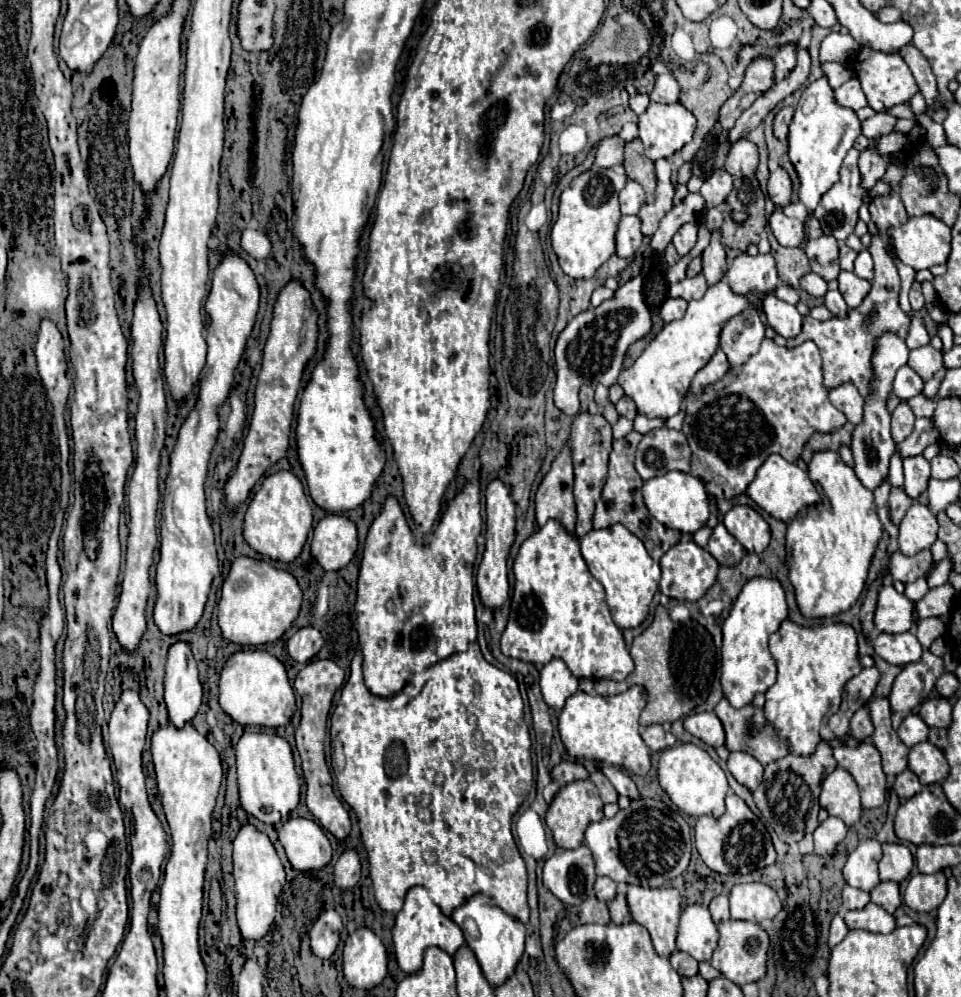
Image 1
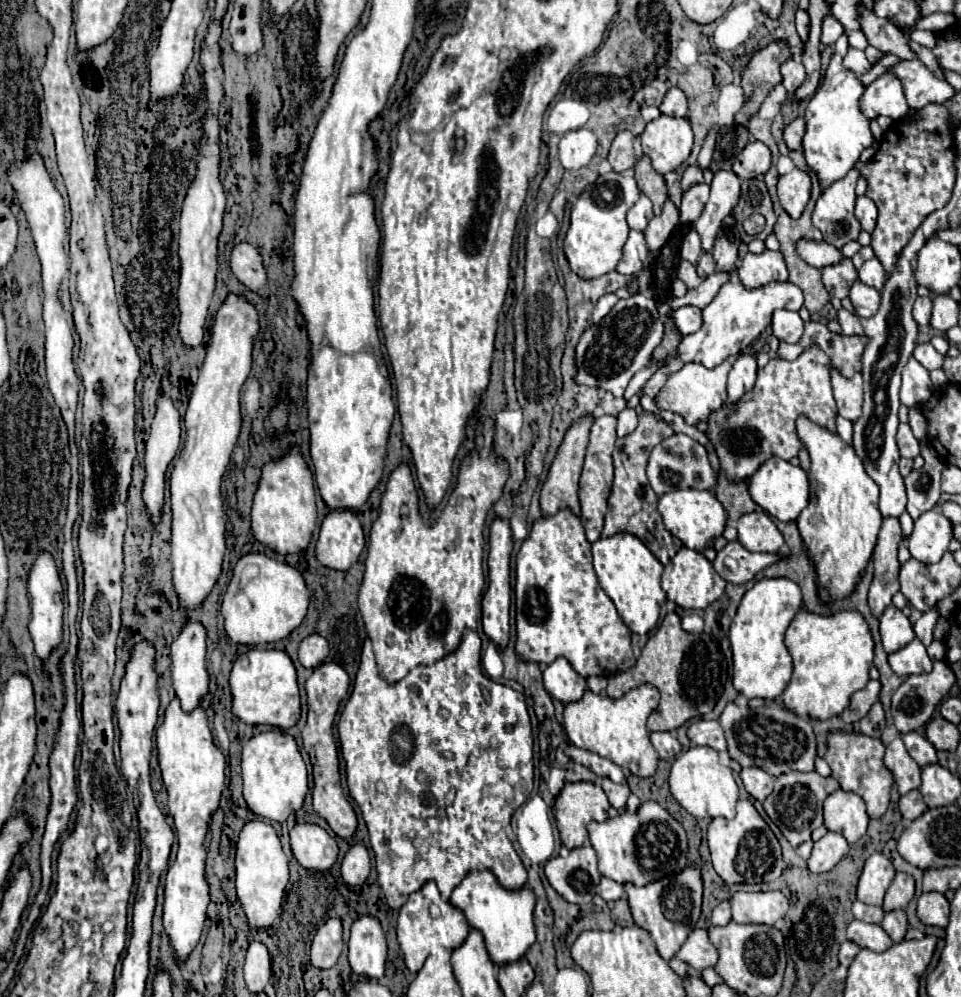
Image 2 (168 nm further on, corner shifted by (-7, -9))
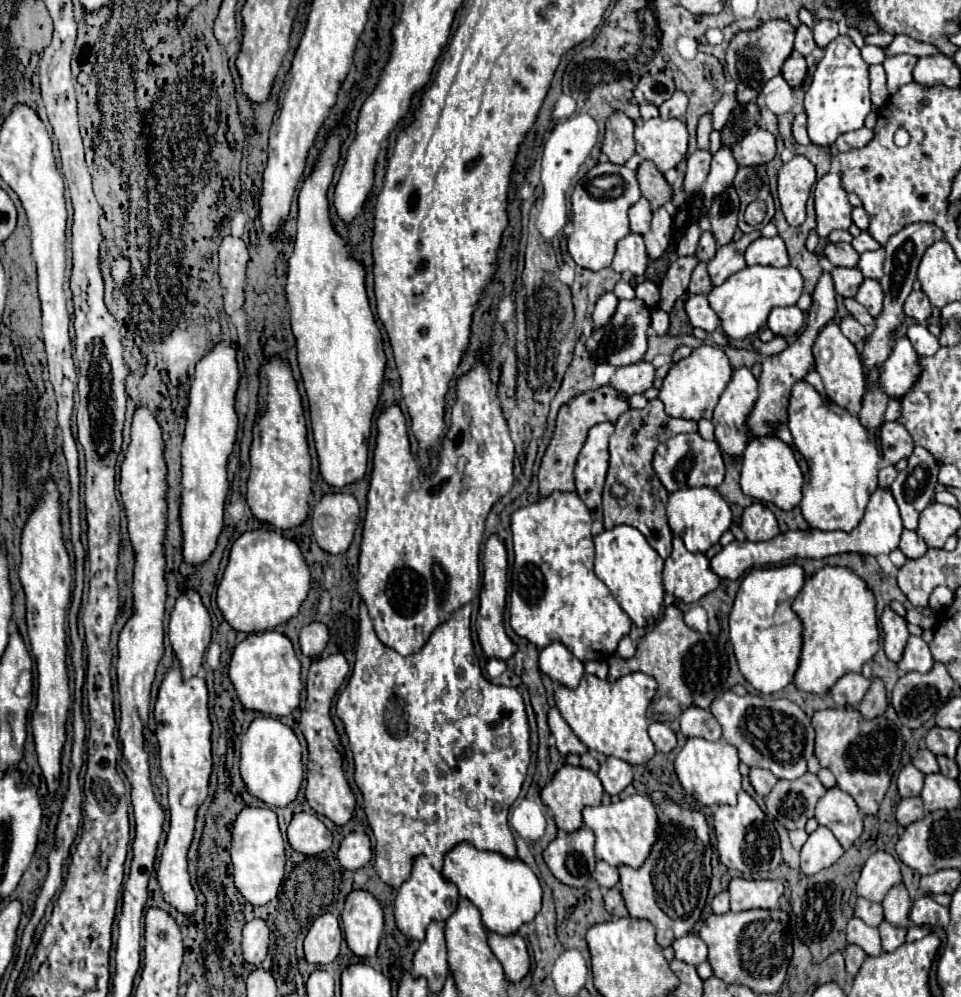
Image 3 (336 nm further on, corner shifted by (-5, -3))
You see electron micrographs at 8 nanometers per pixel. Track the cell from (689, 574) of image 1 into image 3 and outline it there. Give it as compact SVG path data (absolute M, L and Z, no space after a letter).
M681 536L673 538L673 552L665 560L663 586L667 594L691 604L703 598L707 592L715 590L719 576L711 570L705 554L689 552Z

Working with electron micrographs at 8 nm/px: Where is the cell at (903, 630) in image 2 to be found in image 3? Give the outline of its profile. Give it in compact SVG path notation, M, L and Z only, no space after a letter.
M889 606L881 614L881 628L883 628L883 648L889 660L897 662L901 658L901 652L907 644L909 630L903 616L899 616Z

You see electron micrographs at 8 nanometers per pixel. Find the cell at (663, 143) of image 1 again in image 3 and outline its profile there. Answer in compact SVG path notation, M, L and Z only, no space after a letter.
M649 118L643 122L643 126L635 128L635 142L637 142L637 154L643 160L651 160L661 172L667 172L669 168L675 168L687 154L687 126L683 120L671 118Z

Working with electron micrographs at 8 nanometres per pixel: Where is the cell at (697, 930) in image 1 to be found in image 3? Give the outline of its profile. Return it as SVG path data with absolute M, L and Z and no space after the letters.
M685 934L683 938L677 938L673 942L673 950L677 960L683 960L693 966L707 960L707 944L701 940L699 934Z

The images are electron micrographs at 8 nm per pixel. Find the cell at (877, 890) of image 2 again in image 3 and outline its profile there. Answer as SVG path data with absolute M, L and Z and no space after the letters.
M877 850L865 862L861 876L857 880L857 894L871 900L881 902L893 884L901 882L901 870L895 858L883 850Z

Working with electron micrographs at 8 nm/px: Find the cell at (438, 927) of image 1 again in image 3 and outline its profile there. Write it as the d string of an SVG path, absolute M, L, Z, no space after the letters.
M419 856L413 862L413 876L399 888L393 912L395 912L395 922L397 928L413 942L423 942L425 940L425 930L431 922L445 922L459 904L459 892L453 884L449 884L425 856Z

